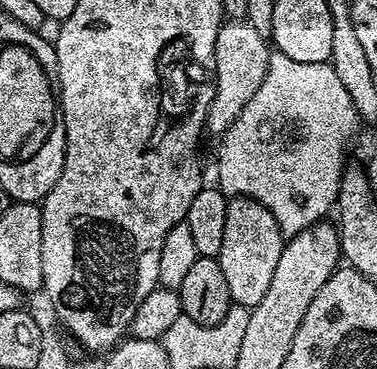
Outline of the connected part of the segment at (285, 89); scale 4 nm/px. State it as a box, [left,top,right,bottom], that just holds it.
[217,51,359,234]

